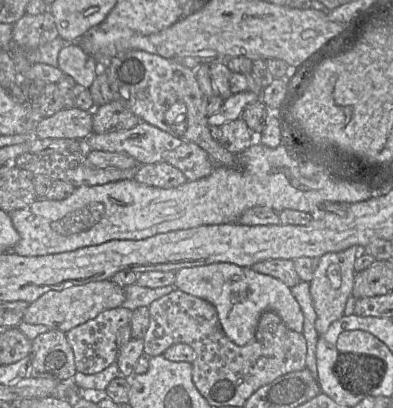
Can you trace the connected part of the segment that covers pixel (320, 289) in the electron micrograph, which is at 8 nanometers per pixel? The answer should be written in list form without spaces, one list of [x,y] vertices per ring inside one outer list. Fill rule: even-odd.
[[[354,245],[343,251],[328,252],[319,257],[318,266],[310,282],[310,294],[316,312],[315,328],[319,335],[325,333],[329,326],[344,315],[346,301],[352,295],[355,281],[354,263],[363,253],[363,247]]]

